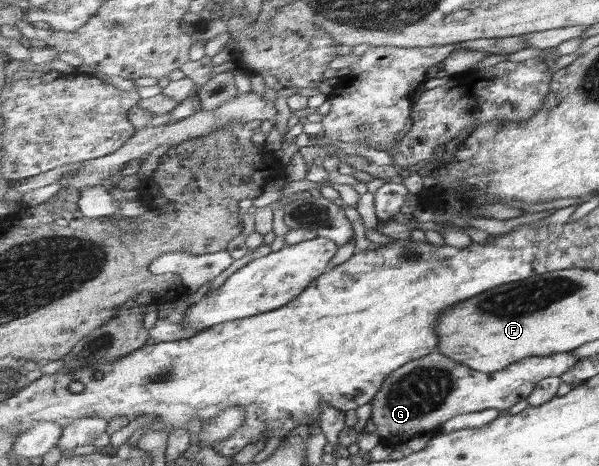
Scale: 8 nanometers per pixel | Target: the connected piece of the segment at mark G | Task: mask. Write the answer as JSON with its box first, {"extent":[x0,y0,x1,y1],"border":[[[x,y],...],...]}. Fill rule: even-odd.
{"extent":[359,351,579,449],"border":[[[574,351],[568,353],[554,354],[548,357],[528,357],[520,362],[515,362],[513,365],[507,366],[504,370],[498,372],[480,372],[474,370],[461,361],[455,361],[446,355],[434,352],[433,354],[421,357],[412,362],[408,362],[400,369],[396,369],[384,381],[382,390],[378,392],[377,396],[373,398],[372,416],[367,420],[366,428],[361,430],[359,435],[365,432],[373,432],[378,436],[384,438],[382,442],[390,448],[396,449],[397,446],[404,444],[423,433],[435,433],[438,431],[440,424],[445,420],[450,420],[458,414],[470,414],[470,412],[482,412],[482,410],[490,410],[496,408],[499,410],[506,410],[512,408],[514,404],[526,400],[537,384],[548,377],[561,377],[565,372],[568,372],[579,359],[574,355]]]}

